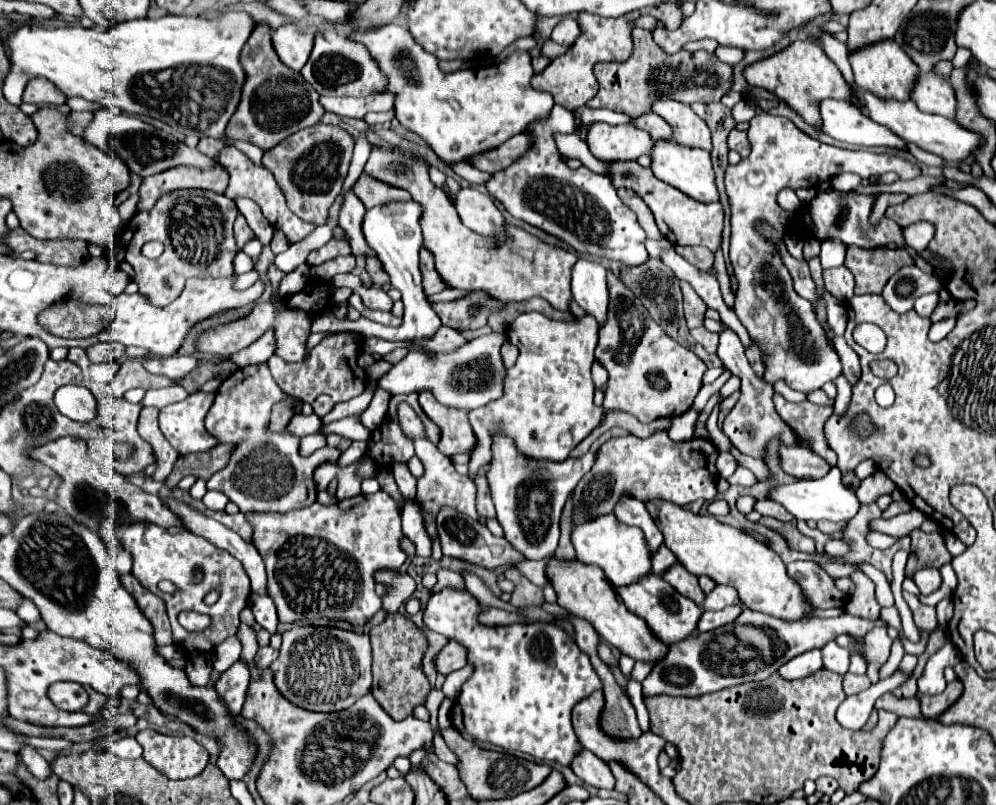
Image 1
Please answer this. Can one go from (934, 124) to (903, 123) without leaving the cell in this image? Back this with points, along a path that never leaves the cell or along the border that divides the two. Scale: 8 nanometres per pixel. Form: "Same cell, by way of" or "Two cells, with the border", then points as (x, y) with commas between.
Same cell, by way of (919, 130)

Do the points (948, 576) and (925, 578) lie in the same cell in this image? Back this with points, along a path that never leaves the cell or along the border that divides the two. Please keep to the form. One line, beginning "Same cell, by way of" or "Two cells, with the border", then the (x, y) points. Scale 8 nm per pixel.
Two cells, with the border (921, 597), (931, 595), (932, 593), (934, 593), (934, 591), (940, 589), (940, 587), (942, 586), (942, 574), (940, 573), (940, 570)

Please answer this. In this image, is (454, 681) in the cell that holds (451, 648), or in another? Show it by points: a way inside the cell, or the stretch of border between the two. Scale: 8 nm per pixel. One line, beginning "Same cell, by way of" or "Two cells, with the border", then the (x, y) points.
Two cells, with the border (447, 676), (450, 673), (458, 671), (458, 669), (463, 669), (465, 666), (467, 666)

